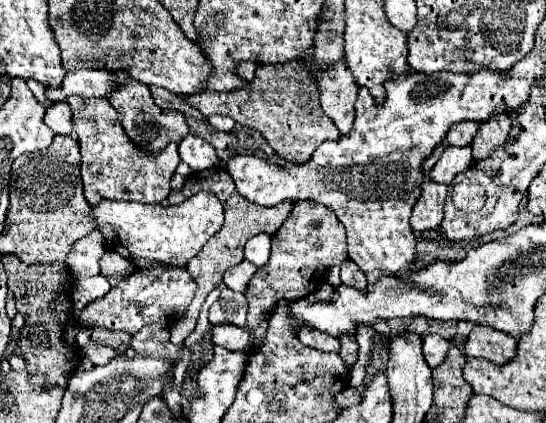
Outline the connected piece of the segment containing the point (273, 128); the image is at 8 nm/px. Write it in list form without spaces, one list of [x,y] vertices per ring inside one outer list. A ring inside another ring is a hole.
[[[302,62],[260,64],[256,68],[256,78],[248,86],[242,86],[242,88],[236,88],[230,92],[222,92],[222,94],[216,94],[216,92],[192,94],[186,98],[186,102],[192,108],[200,110],[206,118],[212,114],[222,114],[222,116],[234,118],[238,124],[258,130],[282,160],[292,162],[292,164],[304,164],[310,160],[310,156],[318,148],[318,144],[322,144],[326,140],[336,140],[340,136],[338,128],[332,124],[332,120],[328,116],[324,116],[324,110],[320,108],[320,98],[318,98],[320,94],[316,92],[316,84],[312,84],[310,70],[312,68],[308,68],[308,64],[302,64]]]

